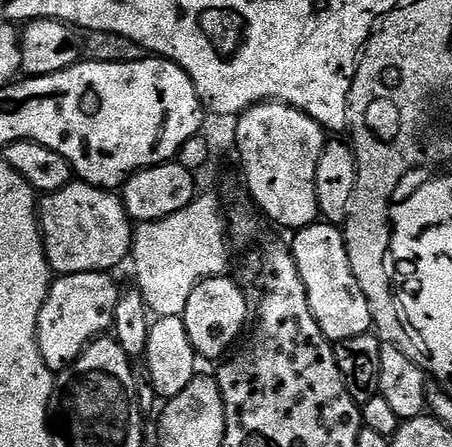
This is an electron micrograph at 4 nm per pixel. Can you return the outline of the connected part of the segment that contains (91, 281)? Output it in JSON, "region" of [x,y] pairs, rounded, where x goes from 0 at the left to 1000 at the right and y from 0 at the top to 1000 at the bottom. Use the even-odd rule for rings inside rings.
{"region":[[[155,611],[117,626],[84,705],[84,776],[102,821],[117,830],[148,826],[177,801],[206,761],[237,747],[248,732],[261,687],[268,640],[257,640],[254,617],[239,611]]]}

